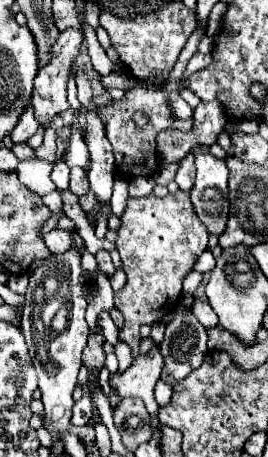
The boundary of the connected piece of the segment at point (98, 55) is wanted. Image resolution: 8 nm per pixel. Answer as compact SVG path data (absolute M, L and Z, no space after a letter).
M84 22L84 24L82 24L82 32L84 32L86 42L88 42L88 52L90 52L92 66L94 66L94 70L96 70L100 76L110 74L112 70L124 72L124 70L120 68L120 64L114 64L114 62L106 56L106 52L104 52L104 50L102 50L102 46L100 46L100 42L96 40L96 30L94 30L88 22Z

